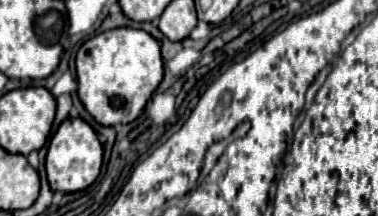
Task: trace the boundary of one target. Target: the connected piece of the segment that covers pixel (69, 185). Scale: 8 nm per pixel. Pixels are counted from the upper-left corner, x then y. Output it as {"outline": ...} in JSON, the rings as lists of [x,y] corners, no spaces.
{"outline":[[[66,118],[50,140],[46,154],[46,174],[52,190],[78,192],[88,188],[102,166],[102,144],[96,132],[82,118]]]}

